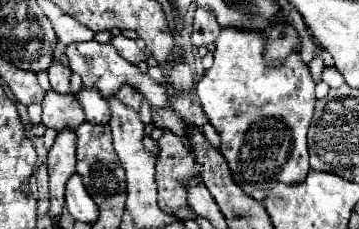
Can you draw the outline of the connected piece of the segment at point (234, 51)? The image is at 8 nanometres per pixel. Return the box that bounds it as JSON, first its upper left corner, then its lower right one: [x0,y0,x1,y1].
[196,28,316,202]

